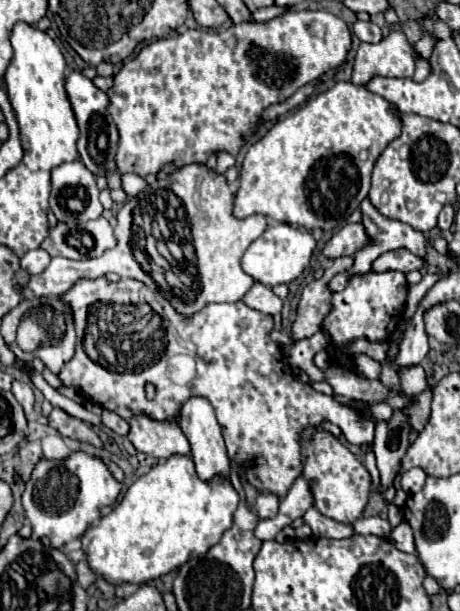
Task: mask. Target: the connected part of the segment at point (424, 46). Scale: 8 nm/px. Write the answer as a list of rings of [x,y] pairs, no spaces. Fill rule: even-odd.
[[[430,35],[428,37],[424,37],[424,39],[420,39],[416,45],[414,45],[414,51],[420,55],[420,57],[424,57],[424,59],[428,59],[430,55],[432,55],[432,51],[434,51],[434,47],[436,47],[436,39],[432,39]]]

